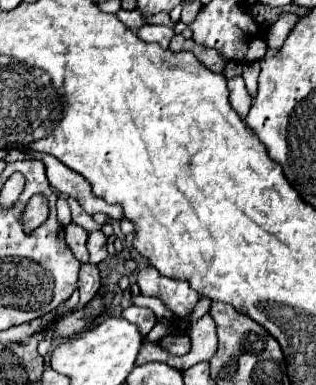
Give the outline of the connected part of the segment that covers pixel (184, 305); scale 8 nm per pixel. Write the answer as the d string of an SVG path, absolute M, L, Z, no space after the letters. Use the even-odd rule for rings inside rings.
M145 267L139 271L137 285L141 289L141 295L147 297L159 297L169 311L173 311L179 319L187 321L189 313L195 309L195 303L201 299L197 291L189 287L187 281L165 277L155 267Z

